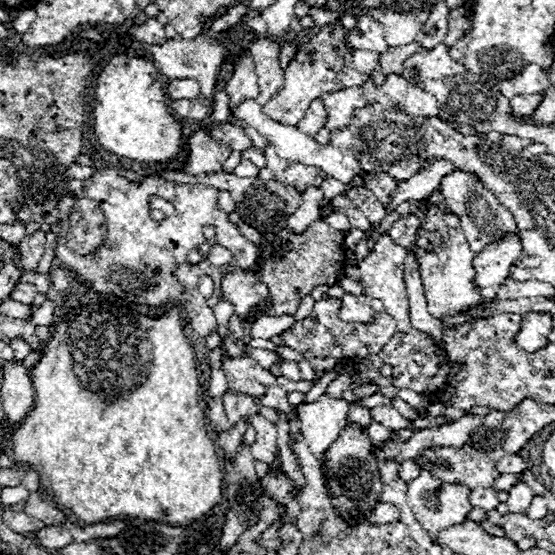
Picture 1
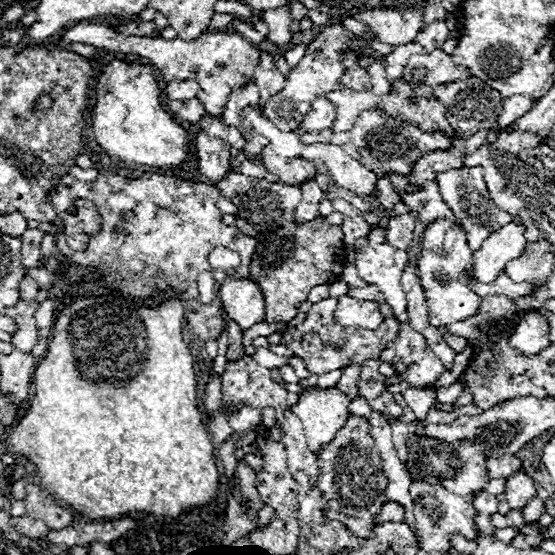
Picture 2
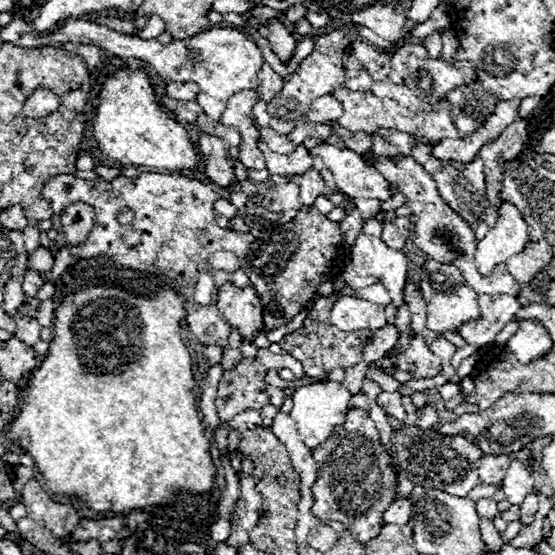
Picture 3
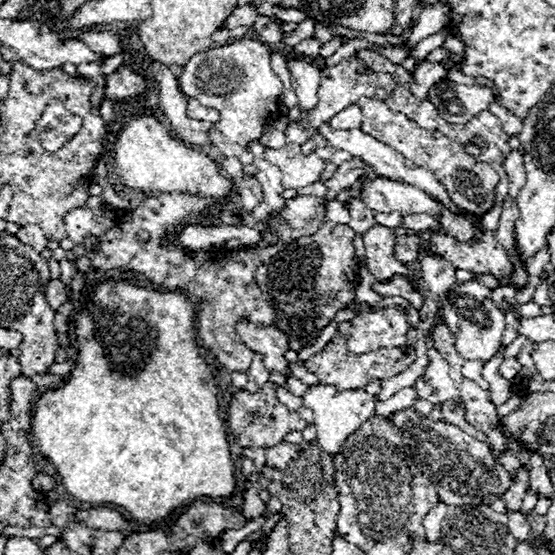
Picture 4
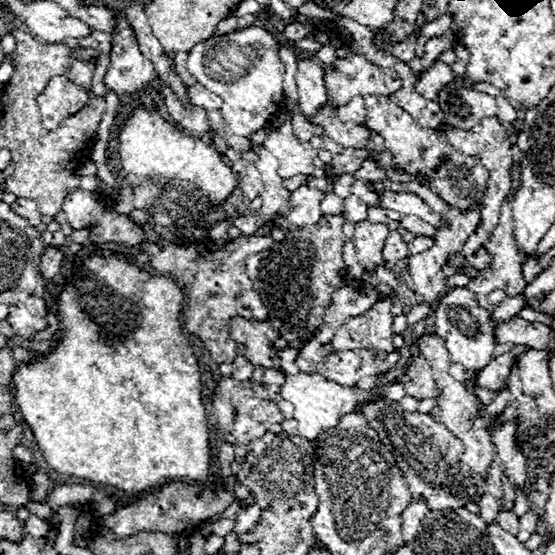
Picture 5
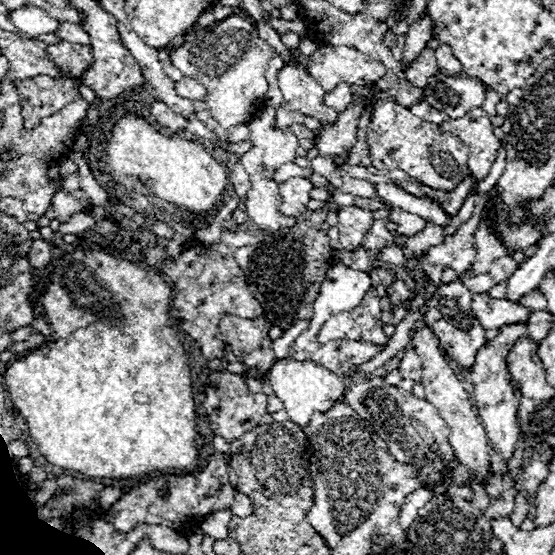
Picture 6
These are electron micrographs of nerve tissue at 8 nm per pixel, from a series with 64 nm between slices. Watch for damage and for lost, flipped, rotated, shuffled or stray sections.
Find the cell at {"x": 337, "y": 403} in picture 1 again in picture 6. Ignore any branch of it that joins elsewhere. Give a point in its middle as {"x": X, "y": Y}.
{"x": 305, "y": 388}

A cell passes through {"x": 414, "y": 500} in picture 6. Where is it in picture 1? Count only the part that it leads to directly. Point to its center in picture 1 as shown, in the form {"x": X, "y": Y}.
{"x": 385, "y": 513}

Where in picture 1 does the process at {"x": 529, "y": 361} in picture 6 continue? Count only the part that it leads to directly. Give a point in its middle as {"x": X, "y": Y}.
{"x": 535, "y": 328}

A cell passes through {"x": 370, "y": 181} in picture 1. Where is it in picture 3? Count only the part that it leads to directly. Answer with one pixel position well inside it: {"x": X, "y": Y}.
{"x": 399, "y": 200}

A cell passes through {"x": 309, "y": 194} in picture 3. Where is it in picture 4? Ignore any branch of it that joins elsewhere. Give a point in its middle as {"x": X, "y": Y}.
{"x": 348, "y": 173}

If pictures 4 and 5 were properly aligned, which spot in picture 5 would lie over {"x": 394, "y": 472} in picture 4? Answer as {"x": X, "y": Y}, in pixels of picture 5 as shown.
{"x": 373, "y": 469}

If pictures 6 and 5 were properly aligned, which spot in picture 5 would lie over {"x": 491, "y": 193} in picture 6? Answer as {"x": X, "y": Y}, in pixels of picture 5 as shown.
{"x": 505, "y": 208}

